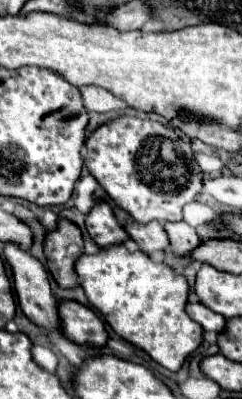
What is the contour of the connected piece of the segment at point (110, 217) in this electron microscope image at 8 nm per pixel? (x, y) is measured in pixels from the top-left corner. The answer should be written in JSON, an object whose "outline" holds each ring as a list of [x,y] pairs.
{"outline":[[[98,201],[90,213],[86,215],[86,229],[90,237],[100,245],[100,247],[110,247],[116,243],[122,243],[128,235],[116,221],[110,205],[106,201]]]}

